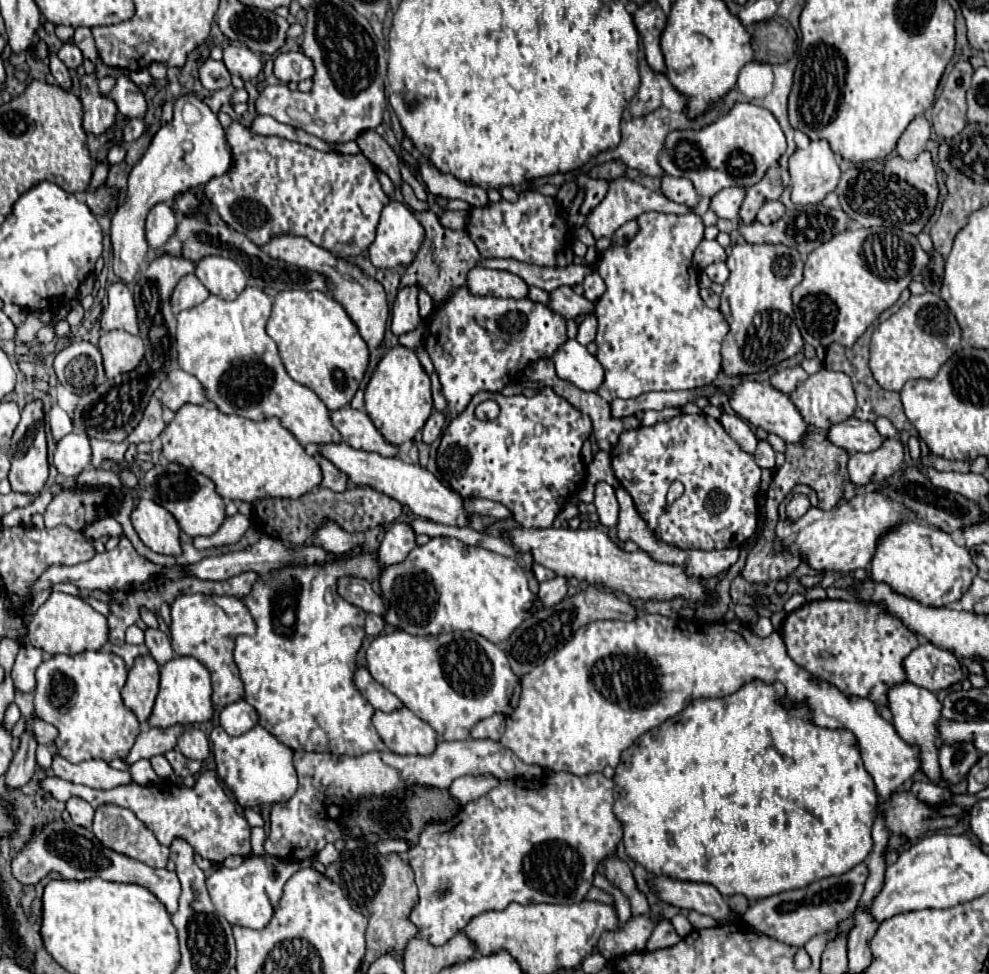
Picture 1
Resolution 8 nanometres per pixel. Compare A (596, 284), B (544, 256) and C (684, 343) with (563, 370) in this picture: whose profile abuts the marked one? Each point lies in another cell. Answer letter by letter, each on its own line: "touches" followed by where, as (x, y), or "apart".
A: apart
B: apart
C: touches (602, 371)

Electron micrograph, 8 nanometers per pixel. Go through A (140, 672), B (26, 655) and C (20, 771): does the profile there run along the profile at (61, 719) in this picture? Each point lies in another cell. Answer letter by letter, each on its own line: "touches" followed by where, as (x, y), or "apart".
A: touches (125, 703)
B: touches (35, 674)
C: apart

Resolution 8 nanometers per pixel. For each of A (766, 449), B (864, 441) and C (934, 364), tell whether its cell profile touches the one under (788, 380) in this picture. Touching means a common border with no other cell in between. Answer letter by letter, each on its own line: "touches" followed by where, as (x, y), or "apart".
A: apart
B: apart
C: apart

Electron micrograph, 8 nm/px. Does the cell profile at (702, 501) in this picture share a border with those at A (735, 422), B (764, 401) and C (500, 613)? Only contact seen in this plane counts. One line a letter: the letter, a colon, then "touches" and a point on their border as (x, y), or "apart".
A: touches (733, 438)
B: apart
C: apart

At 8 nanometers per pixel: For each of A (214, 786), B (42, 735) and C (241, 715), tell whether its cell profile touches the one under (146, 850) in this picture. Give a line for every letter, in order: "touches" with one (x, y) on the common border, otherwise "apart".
A: touches (137, 818)
B: apart
C: apart

